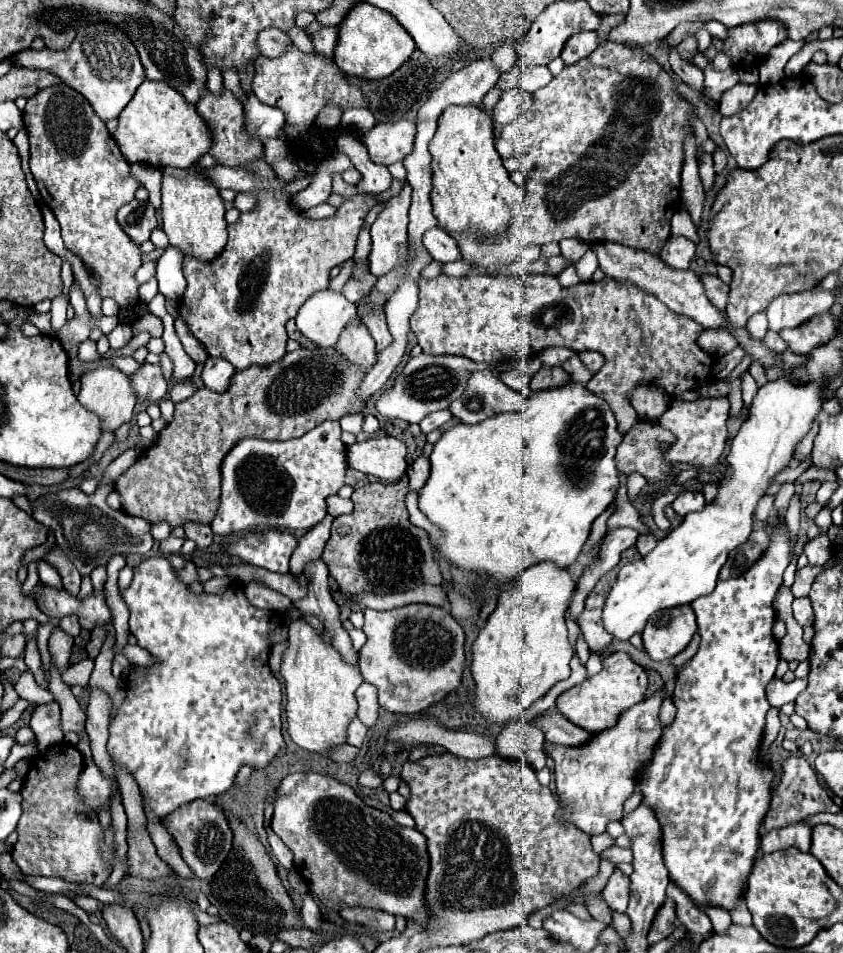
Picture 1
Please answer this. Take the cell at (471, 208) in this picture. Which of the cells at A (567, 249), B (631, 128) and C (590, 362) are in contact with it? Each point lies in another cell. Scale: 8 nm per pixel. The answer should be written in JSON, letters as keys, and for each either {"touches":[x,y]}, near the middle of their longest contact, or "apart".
{"A":"apart","B":{"touches":[482,234]},"C":"apart"}

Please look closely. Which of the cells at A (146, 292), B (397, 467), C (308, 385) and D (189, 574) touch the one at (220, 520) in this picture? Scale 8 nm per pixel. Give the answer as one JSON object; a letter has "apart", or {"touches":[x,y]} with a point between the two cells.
{"A":"apart","B":{"touches":[346,457]},"C":{"touches":[264,439]},"D":"apart"}

